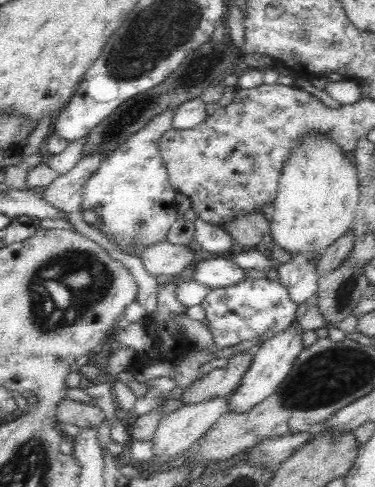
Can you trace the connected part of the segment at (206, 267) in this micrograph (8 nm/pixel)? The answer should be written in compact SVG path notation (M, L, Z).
M220 255L217 259L202 260L193 266L193 270L193 281L211 288L231 287L247 280L246 271L239 267L238 261L234 257L224 255Z

